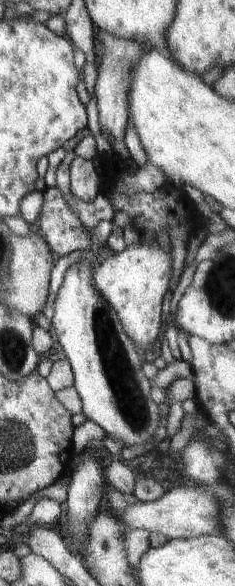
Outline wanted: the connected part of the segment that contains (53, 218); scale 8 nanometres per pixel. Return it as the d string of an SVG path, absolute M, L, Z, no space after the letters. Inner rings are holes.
M56 187L43 191L44 203L38 217L38 228L58 256L68 256L74 250L90 251L89 234L79 216L70 210L63 192Z

